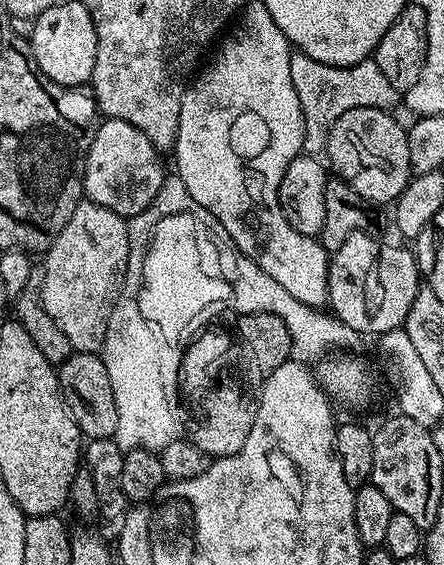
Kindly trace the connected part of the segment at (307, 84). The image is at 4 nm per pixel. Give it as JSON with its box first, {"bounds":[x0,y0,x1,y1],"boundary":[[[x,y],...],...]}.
{"bounds":[290,53,400,157],"boundary":[[[301,53],[290,56],[292,69],[292,85],[296,85],[296,97],[300,97],[300,109],[304,113],[304,145],[303,152],[315,157],[321,156],[326,149],[328,133],[332,125],[348,109],[371,107],[381,111],[390,111],[393,103],[399,102],[400,93],[392,89],[392,85],[380,73],[380,65],[376,65],[373,58],[365,59],[351,67],[333,67],[324,65],[320,61],[312,61],[312,57]]]}

